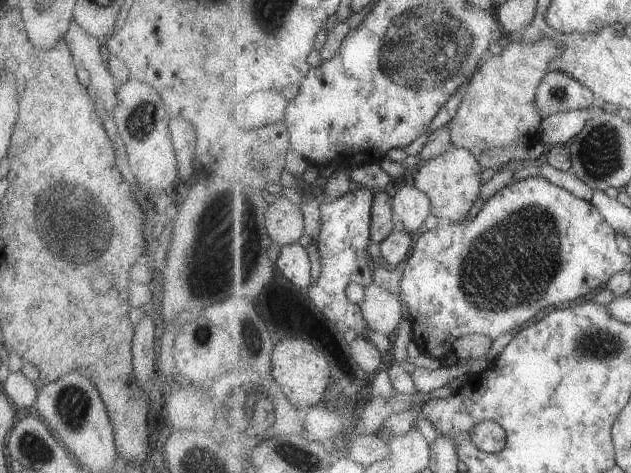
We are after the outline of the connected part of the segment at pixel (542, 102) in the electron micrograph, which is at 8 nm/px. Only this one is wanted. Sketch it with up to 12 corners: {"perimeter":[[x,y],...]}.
{"perimeter":[[549,71],[538,86],[542,120],[594,107],[591,88],[564,72]]}

